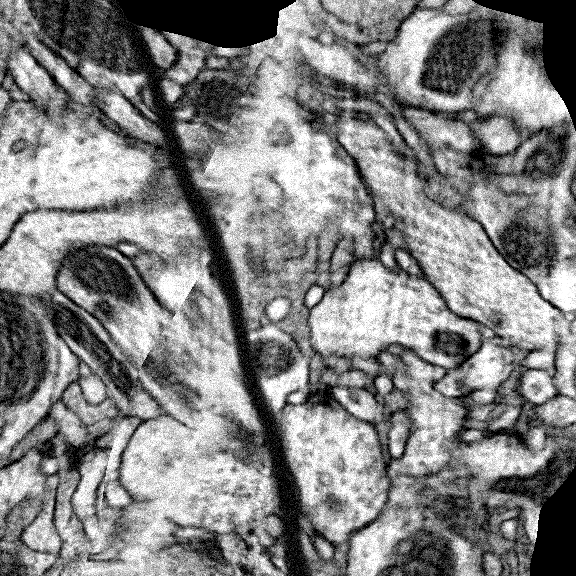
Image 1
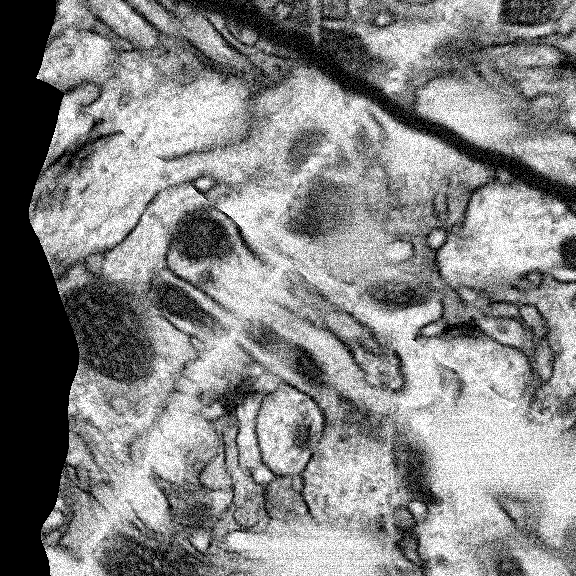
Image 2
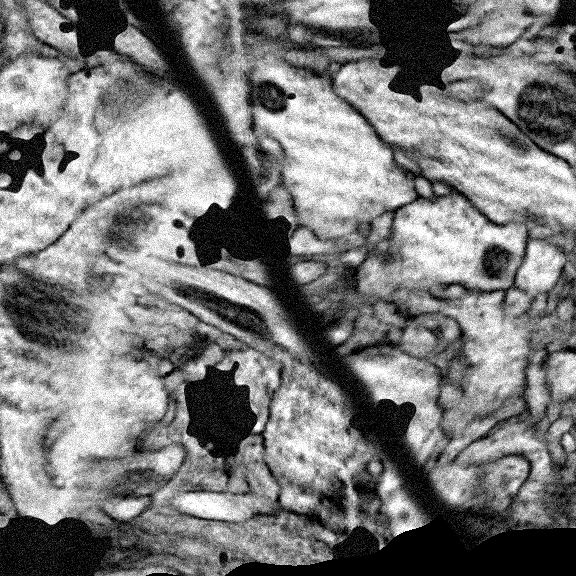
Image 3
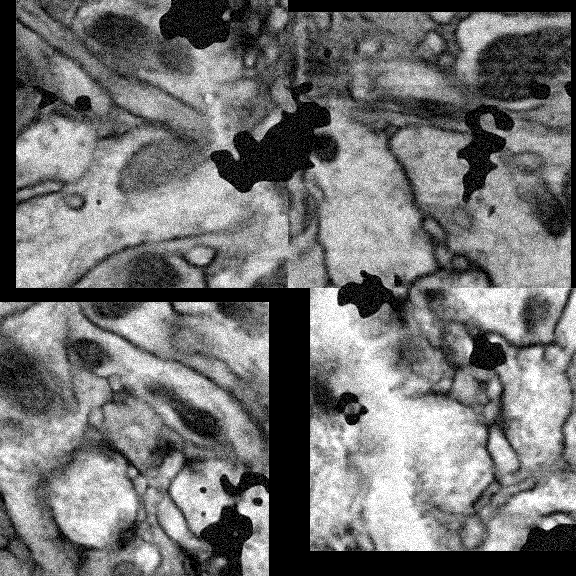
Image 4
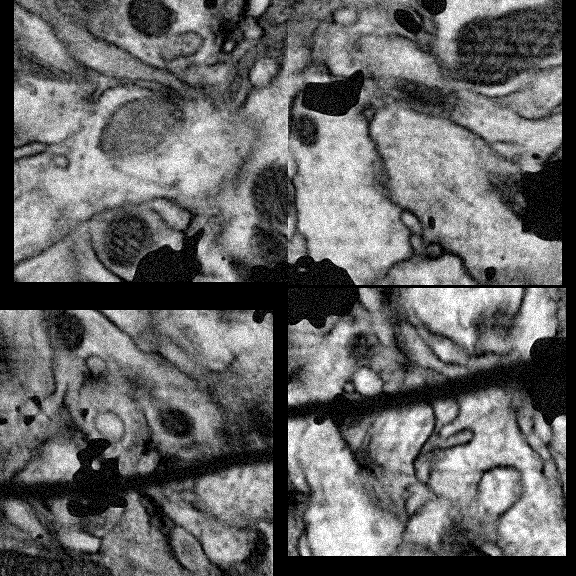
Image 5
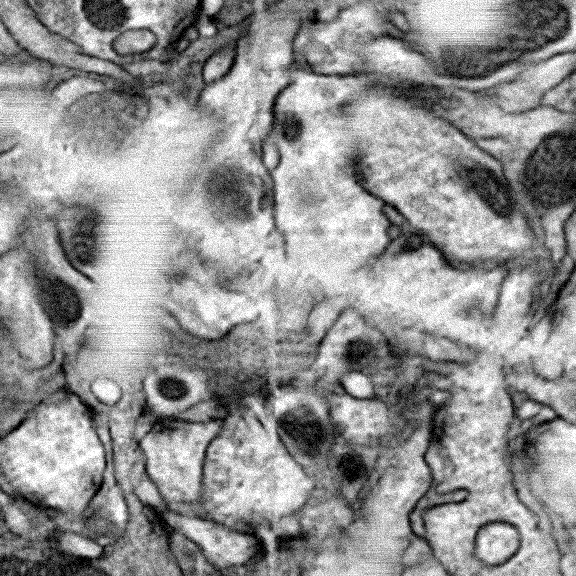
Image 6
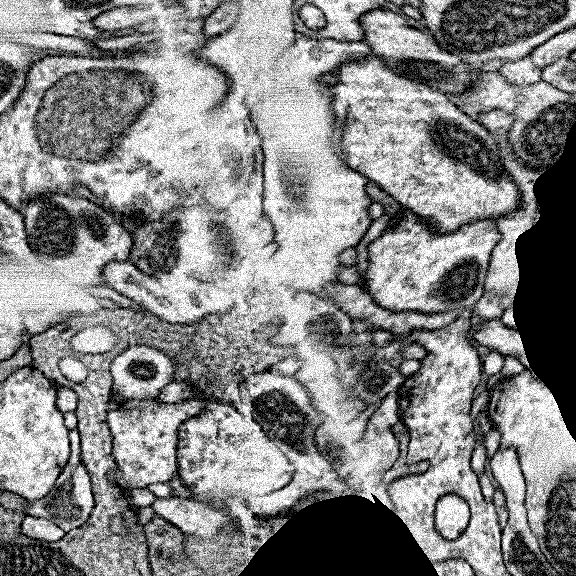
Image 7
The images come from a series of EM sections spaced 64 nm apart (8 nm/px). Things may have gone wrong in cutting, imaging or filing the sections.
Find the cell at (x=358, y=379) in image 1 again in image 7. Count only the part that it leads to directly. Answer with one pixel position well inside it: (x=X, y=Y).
(x=414, y=353)

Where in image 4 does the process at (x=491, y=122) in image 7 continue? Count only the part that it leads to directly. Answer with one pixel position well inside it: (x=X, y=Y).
(x=528, y=162)

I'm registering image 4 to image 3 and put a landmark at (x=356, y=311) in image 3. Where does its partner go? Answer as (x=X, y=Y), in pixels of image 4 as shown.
(x=411, y=354)

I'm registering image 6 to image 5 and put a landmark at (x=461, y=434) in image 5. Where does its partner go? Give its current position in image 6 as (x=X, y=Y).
(x=457, y=493)

